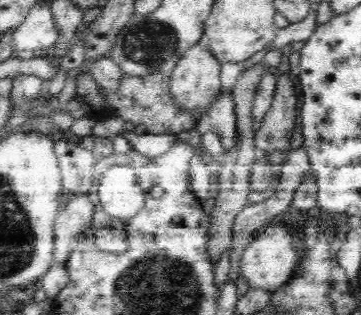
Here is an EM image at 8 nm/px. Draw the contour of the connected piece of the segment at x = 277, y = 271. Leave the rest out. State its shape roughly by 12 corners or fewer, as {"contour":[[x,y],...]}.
{"contour":[[267,226],[245,247],[249,289],[273,292],[303,256],[293,228]]}

